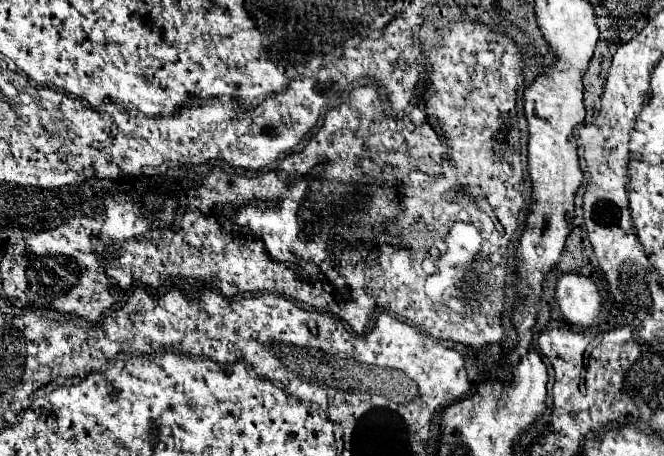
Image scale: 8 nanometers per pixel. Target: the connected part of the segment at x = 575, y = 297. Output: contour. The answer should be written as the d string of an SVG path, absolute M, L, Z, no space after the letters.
M564 274L556 284L556 302L574 326L598 326L602 322L602 298L598 286L580 274Z

